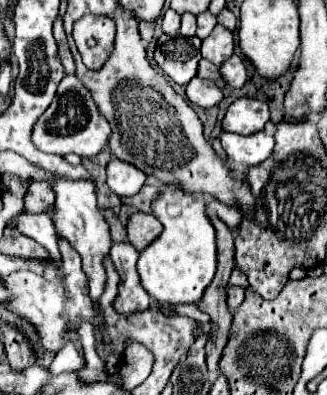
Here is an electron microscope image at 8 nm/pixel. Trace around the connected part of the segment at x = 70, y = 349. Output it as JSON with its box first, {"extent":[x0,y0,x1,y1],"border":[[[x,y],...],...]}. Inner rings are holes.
{"extent":[49,343,85,375],"border":[[[67,343],[67,347],[63,347],[61,353],[55,355],[53,363],[49,365],[49,373],[61,375],[65,371],[77,371],[81,367],[85,367],[85,359],[81,359],[81,355],[73,343]]]}

